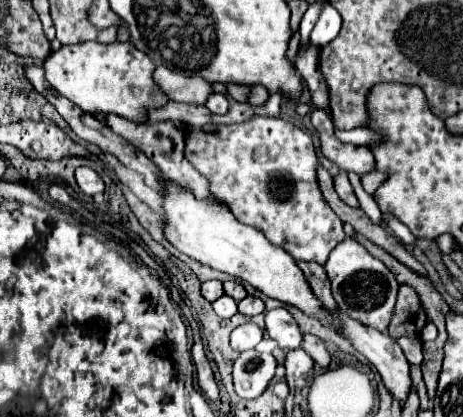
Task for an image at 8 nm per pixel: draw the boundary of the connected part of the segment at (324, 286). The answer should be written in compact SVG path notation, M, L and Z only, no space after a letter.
M306 261L298 263L298 267L304 271L304 277L308 279L308 285L312 287L316 299L320 299L320 303L324 303L328 311L332 311L332 307L336 307L336 301L330 293L330 281L328 281L324 267L318 263L306 263Z

